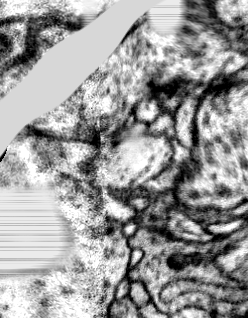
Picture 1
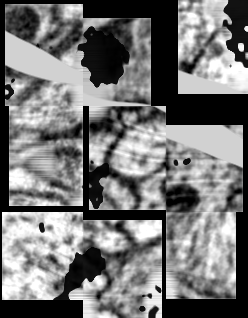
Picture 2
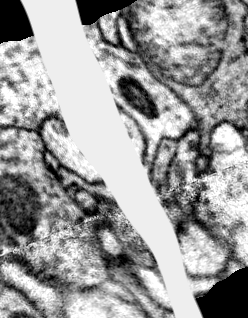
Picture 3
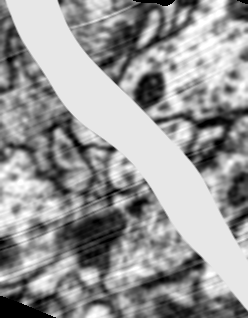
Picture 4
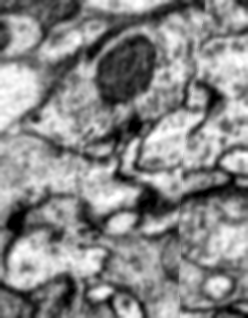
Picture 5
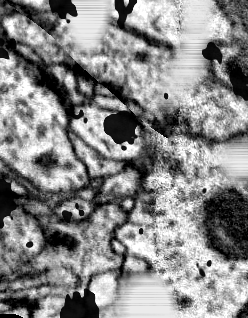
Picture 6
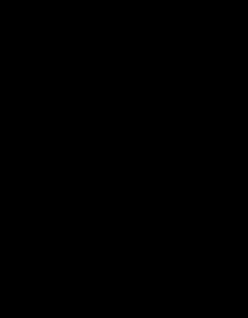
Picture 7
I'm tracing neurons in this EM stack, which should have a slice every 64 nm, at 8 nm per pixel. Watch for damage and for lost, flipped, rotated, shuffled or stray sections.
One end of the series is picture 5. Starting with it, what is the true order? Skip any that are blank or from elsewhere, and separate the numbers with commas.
5, 3, 2, 4, 6, 1

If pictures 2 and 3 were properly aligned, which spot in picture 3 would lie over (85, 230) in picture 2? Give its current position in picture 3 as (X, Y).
(187, 162)

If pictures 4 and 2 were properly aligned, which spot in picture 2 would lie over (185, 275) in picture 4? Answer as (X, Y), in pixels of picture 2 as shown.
(63, 37)

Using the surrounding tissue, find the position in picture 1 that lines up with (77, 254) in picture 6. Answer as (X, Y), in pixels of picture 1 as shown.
(168, 268)

